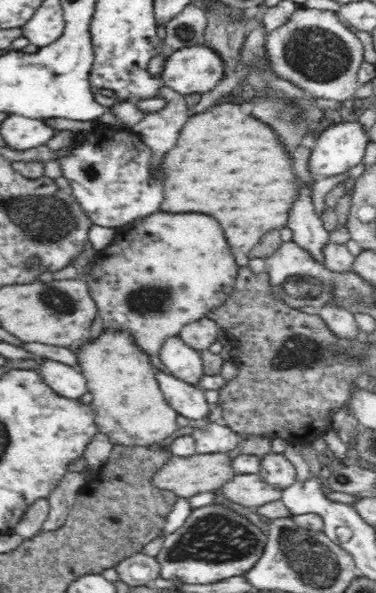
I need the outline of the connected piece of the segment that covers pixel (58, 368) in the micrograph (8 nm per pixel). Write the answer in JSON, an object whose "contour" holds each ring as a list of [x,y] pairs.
{"contour":[[[51,359],[40,362],[40,376],[59,396],[78,400],[88,391],[86,378],[79,369]]]}

